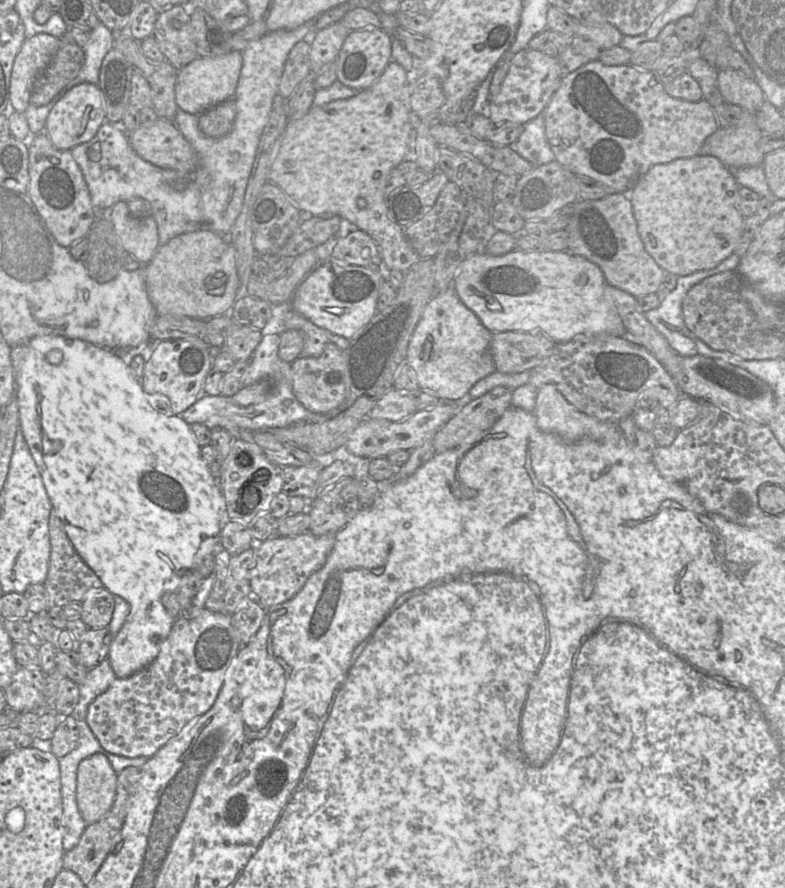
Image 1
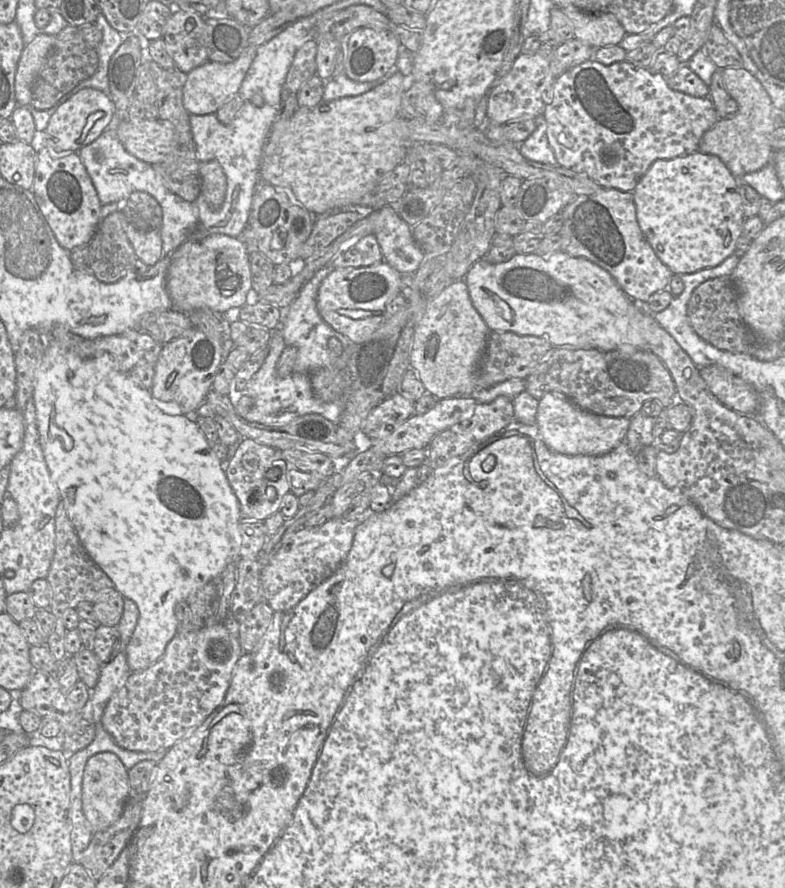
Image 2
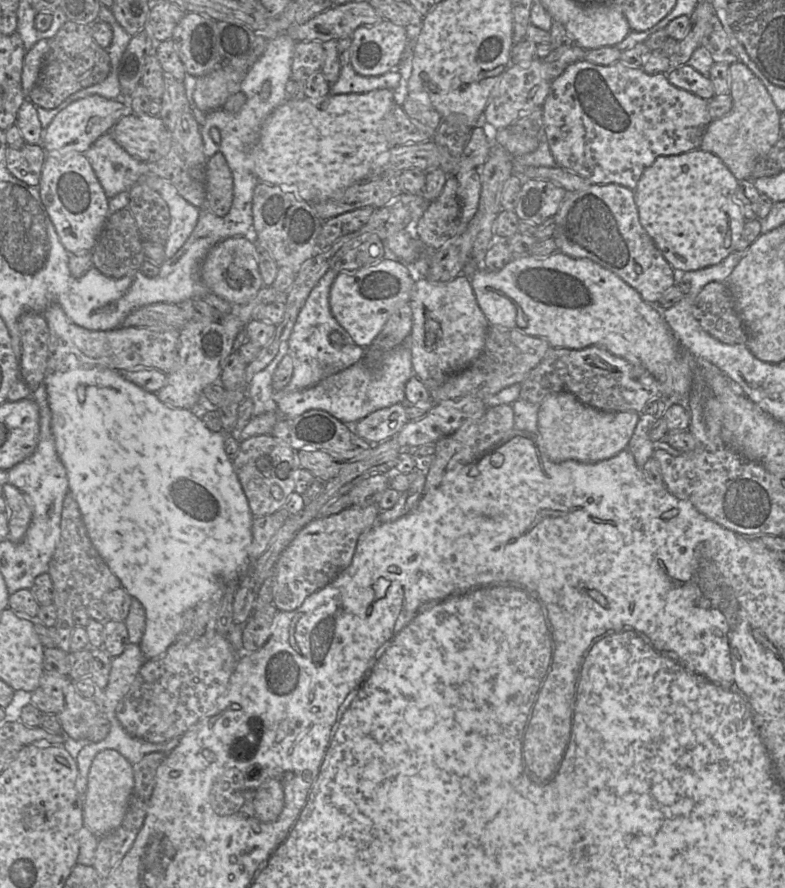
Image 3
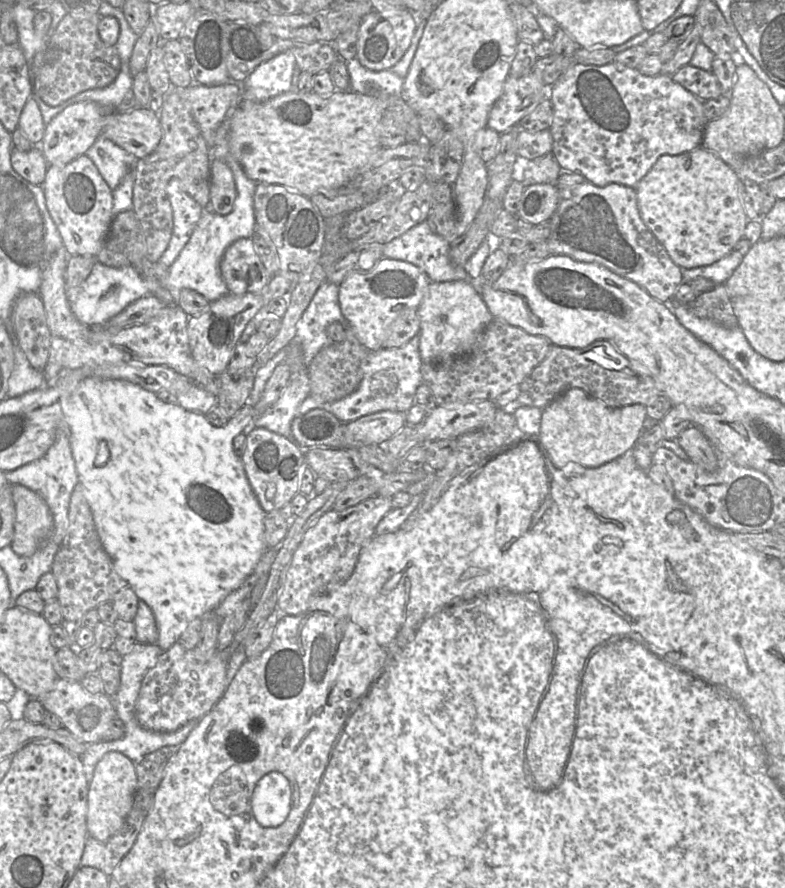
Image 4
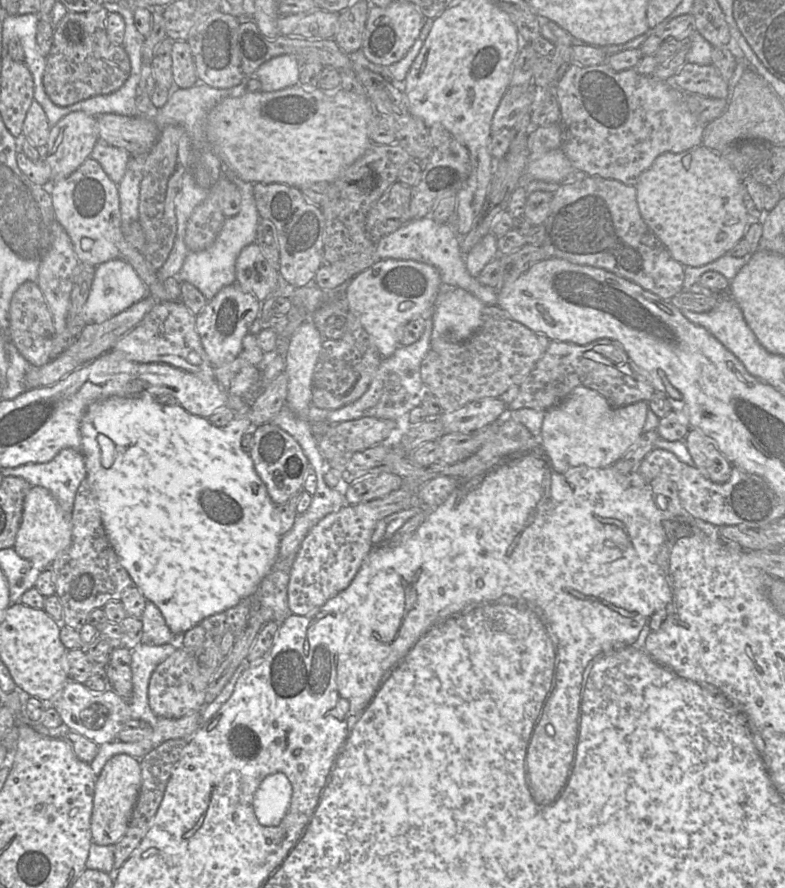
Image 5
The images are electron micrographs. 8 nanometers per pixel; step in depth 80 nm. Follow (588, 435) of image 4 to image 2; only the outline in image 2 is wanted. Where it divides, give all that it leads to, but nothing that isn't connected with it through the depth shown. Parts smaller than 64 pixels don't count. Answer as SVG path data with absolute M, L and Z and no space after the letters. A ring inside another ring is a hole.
M548 392L538 402L536 425L544 444L564 455L604 455L625 440L630 419L596 415L578 408L561 394Z

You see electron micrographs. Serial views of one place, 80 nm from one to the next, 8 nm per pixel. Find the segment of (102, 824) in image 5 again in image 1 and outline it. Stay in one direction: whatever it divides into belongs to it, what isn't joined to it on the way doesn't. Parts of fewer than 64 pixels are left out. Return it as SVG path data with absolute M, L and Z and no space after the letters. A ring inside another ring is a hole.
M104 754L82 760L77 768L77 803L87 824L105 816L112 807L118 774Z

